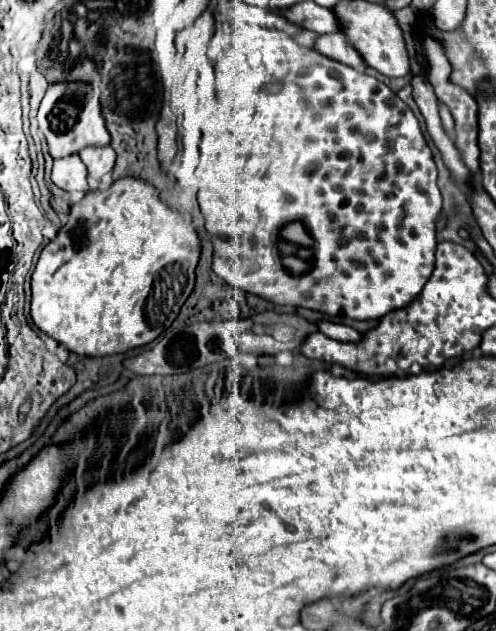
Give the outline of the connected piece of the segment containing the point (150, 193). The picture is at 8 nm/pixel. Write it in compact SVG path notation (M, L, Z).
M116 179L108 189L104 191L88 191L82 201L74 203L70 207L70 215L66 225L58 231L58 235L42 249L40 259L36 263L36 269L32 273L32 301L30 301L30 315L34 323L50 337L58 339L68 347L68 351L80 353L80 355L90 355L90 357L102 357L102 355L112 355L112 353L124 353L128 349L146 345L154 341L162 331L166 331L176 315L180 313L184 301L194 289L194 279L196 279L196 267L200 261L200 237L192 225L192 215L182 213L172 209L170 205L162 203L158 199L158 191L150 187L150 183L142 183L142 179Z

